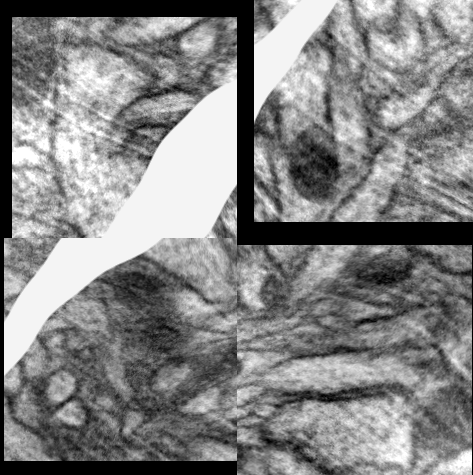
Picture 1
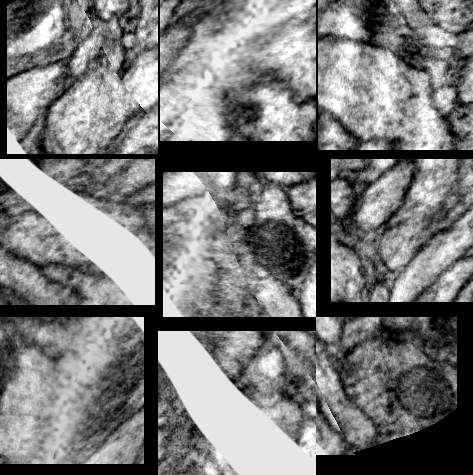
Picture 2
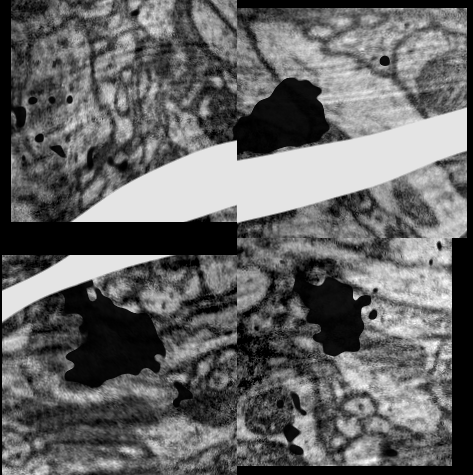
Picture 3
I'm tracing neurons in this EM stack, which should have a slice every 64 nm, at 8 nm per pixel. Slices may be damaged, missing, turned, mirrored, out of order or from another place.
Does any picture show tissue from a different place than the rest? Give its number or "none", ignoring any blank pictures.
3

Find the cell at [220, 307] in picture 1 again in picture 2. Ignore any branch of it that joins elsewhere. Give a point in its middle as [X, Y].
[340, 19]

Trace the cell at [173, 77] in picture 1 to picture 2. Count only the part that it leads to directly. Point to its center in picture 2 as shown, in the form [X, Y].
[397, 247]

